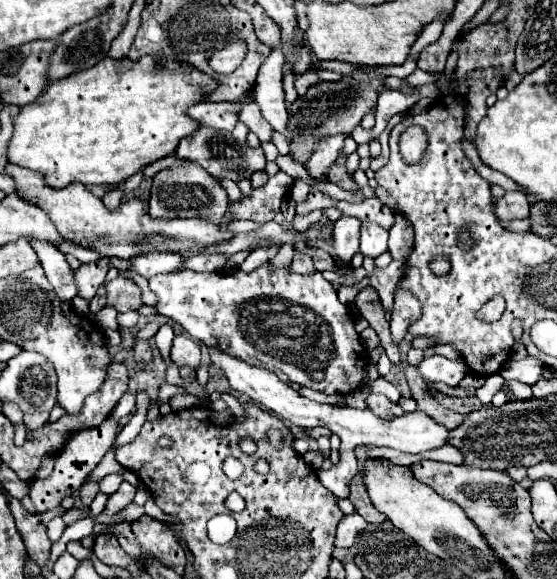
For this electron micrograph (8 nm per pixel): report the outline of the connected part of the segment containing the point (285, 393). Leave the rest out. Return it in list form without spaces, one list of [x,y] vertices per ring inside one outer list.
[[[208,349],[208,351],[210,351],[212,363],[216,363],[226,373],[228,383],[234,391],[240,391],[240,393],[248,395],[250,399],[254,399],[256,403],[274,411],[280,419],[286,419],[292,425],[308,427],[308,429],[328,427],[332,433],[336,433],[342,439],[344,447],[340,449],[340,461],[336,463],[336,467],[332,467],[330,471],[322,471],[322,469],[318,471],[318,475],[322,479],[322,485],[326,489],[330,489],[340,499],[346,499],[350,495],[348,483],[354,477],[354,473],[358,473],[358,461],[356,461],[356,455],[354,455],[354,449],[358,445],[368,443],[368,445],[392,447],[392,449],[406,451],[406,453],[424,453],[424,451],[438,449],[438,447],[448,443],[448,429],[444,425],[438,425],[430,415],[426,415],[422,411],[406,413],[402,417],[396,417],[392,423],[386,423],[386,421],[378,419],[372,411],[320,405],[320,403],[314,403],[306,397],[300,397],[294,389],[290,389],[286,383],[282,383],[278,377],[274,377],[274,373],[268,373],[266,369],[246,365],[244,361],[238,361],[236,357],[224,357],[224,353],[218,353],[218,349]]]

